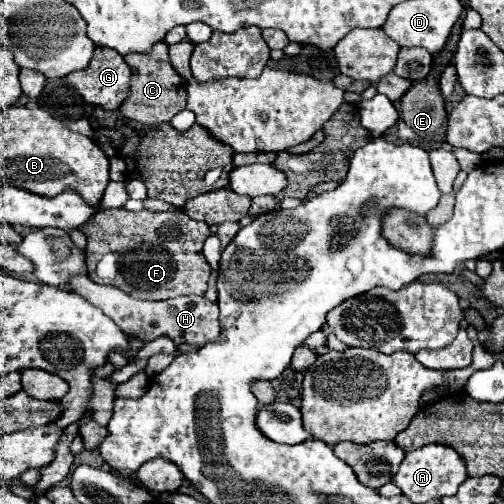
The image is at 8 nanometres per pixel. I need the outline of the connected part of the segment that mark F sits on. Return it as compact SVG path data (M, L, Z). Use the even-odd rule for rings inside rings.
M125 208L97 210L79 230L87 236L87 248L85 248L87 272L95 274L95 264L99 262L101 254L107 252L117 254L117 278L113 280L113 284L139 300L169 300L185 294L203 296L207 292L207 280L211 268L203 256L203 242L207 240L211 230L207 224L187 218L183 210L177 212L151 212L151 210L129 212Z

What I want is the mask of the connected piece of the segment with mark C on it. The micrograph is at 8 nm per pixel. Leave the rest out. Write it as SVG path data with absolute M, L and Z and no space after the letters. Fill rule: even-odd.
M157 42L147 54L131 52L123 58L131 68L131 90L125 102L121 104L121 112L127 118L137 120L141 124L161 124L169 122L177 112L185 108L185 80L173 70L165 42Z

